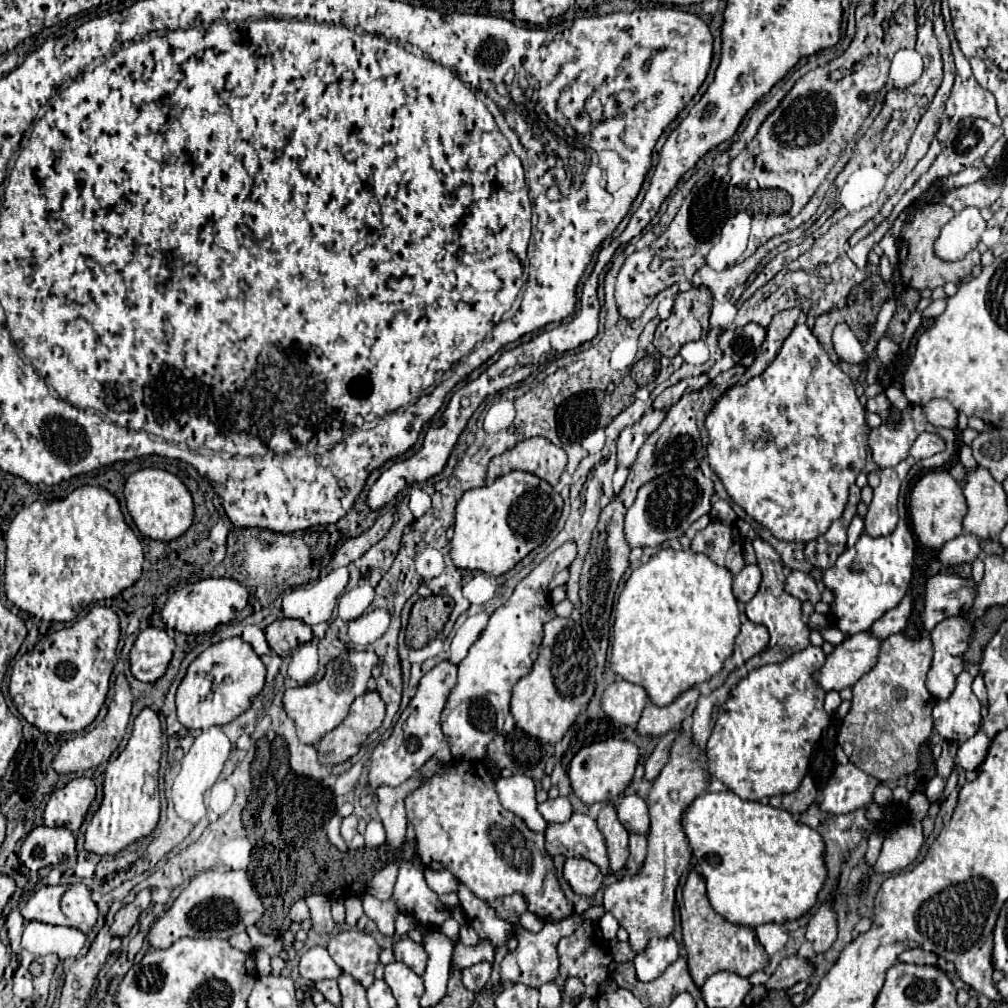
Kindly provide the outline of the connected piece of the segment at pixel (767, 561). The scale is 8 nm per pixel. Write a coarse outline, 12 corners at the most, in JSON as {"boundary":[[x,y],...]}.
{"boundary":[[752,541],[762,571],[746,617],[770,631],[750,669],[786,661],[810,645],[800,601],[784,591],[772,545]]}

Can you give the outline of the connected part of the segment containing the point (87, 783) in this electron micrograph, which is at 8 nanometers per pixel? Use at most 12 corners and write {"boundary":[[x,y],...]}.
{"boundary":[[78,777],[56,789],[46,827],[78,833],[96,785]]}

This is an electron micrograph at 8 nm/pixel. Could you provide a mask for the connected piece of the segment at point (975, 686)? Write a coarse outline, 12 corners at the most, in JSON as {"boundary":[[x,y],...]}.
{"boundary":[[980,675],[974,677],[972,691],[984,707],[988,707],[986,687]]}

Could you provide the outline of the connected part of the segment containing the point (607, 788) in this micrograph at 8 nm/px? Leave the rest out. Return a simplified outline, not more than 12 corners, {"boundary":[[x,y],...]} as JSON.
{"boundary":[[616,737],[582,747],[568,767],[584,805],[632,783],[640,757]]}

